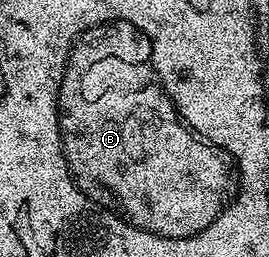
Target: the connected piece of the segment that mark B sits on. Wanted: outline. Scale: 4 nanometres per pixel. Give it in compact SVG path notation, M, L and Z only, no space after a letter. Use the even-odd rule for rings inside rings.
M111 21L101 23L99 27L90 27L87 31L82 32L80 41L75 42L74 46L70 48L70 60L66 62L66 72L62 78L62 84L58 86L58 128L62 131L62 151L66 155L66 164L70 166L70 176L74 178L74 184L98 206L117 213L134 227L144 229L153 235L169 239L192 237L196 233L208 229L208 225L212 225L212 221L216 221L216 217L220 217L222 210L238 193L240 180L234 156L215 143L208 143L205 139L195 135L183 123L182 118L178 116L177 109L174 108L174 103L166 94L165 86L154 73L149 37L142 31L131 29L125 22ZM97 43L106 43L106 47L94 47Z

